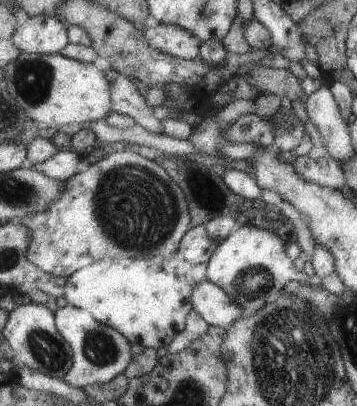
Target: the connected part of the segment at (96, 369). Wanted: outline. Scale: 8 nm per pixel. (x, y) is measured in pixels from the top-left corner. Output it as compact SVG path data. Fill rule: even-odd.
M67 304L65 307L58 308L55 316L58 330L73 348L74 366L64 378L70 386L84 390L88 385L106 384L124 373L131 365L133 361L132 352L130 352L132 342L116 328L98 322L89 310Z

